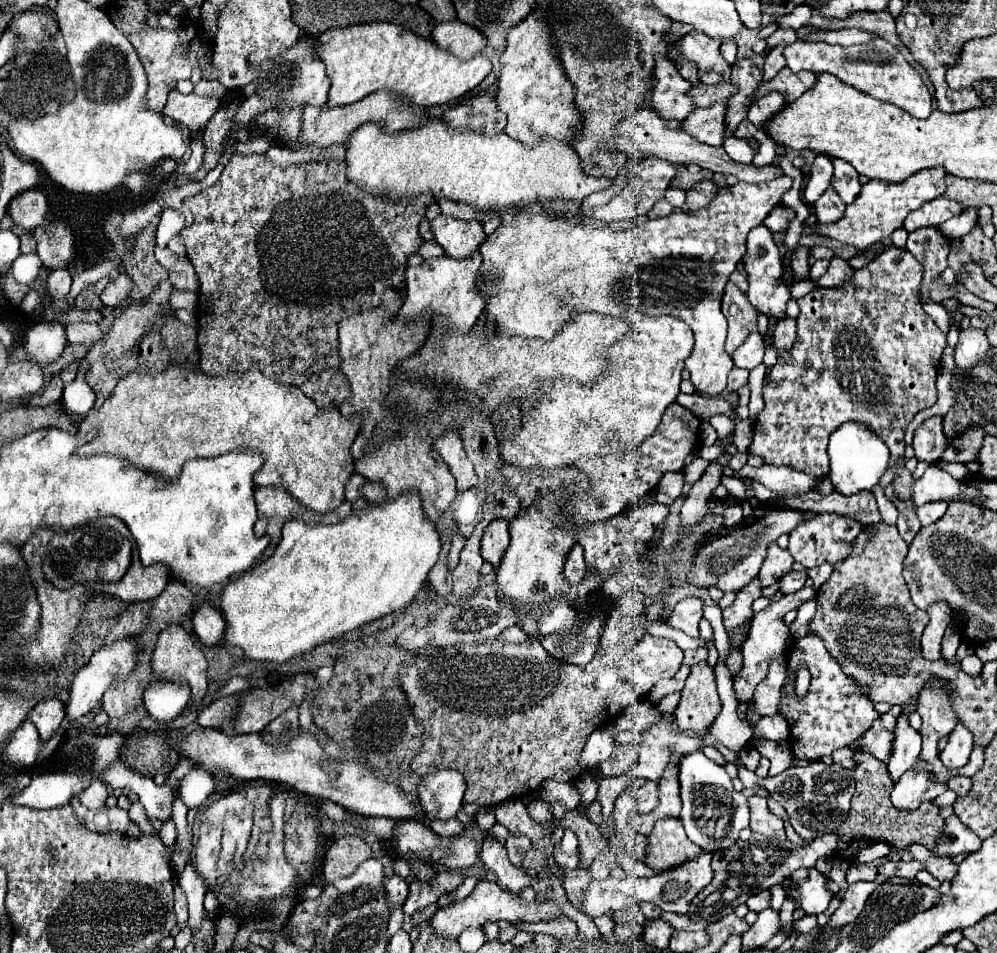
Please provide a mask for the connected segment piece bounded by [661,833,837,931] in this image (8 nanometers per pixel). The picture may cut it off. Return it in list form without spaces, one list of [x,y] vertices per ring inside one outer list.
[[[753,833],[749,841],[735,841],[735,847],[729,847],[727,851],[719,851],[719,855],[713,855],[711,867],[713,867],[713,881],[709,887],[705,887],[693,901],[687,913],[683,915],[671,915],[663,913],[661,919],[669,921],[677,931],[701,931],[707,929],[711,923],[719,921],[721,917],[733,913],[739,905],[743,905],[751,895],[759,891],[767,891],[773,885],[779,885],[785,877],[789,877],[793,871],[805,867],[815,867],[819,857],[831,857],[835,851],[837,837],[835,835],[823,835],[817,837],[811,843],[795,845],[789,839],[777,839],[777,837],[763,837],[763,833]]]

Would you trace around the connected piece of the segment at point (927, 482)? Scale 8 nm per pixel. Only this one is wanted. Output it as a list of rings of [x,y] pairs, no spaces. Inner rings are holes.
[[[937,463],[929,465],[921,479],[915,479],[911,487],[911,501],[921,507],[931,501],[957,501],[959,497],[979,497],[981,491],[965,479],[955,479],[943,471]]]

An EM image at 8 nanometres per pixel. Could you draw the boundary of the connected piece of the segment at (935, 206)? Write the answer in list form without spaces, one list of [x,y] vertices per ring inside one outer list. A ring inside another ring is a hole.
[[[939,197],[939,199],[933,199],[931,203],[925,203],[923,207],[915,209],[911,215],[907,215],[903,225],[907,231],[917,231],[921,227],[937,227],[943,221],[951,219],[953,215],[961,213],[963,209],[965,207],[961,203],[947,199],[947,197]]]

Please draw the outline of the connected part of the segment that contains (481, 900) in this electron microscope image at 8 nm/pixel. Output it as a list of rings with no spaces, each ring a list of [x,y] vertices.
[[[481,881],[467,899],[451,905],[447,909],[439,909],[431,917],[431,925],[435,927],[435,931],[439,931],[439,935],[459,937],[465,927],[483,927],[487,921],[505,919],[509,923],[539,923],[539,921],[553,921],[559,917],[563,917],[559,901],[551,899],[551,901],[539,903],[539,907],[537,907],[537,903],[525,903],[519,895],[499,889],[499,885],[495,881]]]

